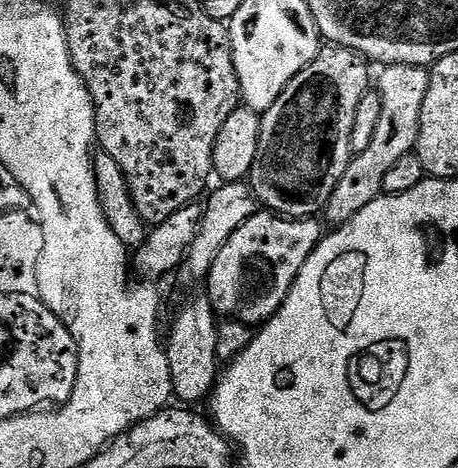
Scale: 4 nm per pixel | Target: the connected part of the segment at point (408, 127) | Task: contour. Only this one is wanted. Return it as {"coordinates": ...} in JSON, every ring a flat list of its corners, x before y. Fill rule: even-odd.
{"coordinates":[[387,65,380,70,381,82,376,82,376,92,381,94,381,110,379,111,379,124,375,127,375,135,371,135,371,143,367,143,364,151,353,153,350,156,348,165,343,171,343,179,331,191,331,199,325,204,323,217,326,222,330,221,330,226,346,225,367,203,371,203,376,197,383,193,383,175,395,167,395,162,403,159,403,155,414,152,419,139,419,123,423,115,423,99,427,99,427,87,429,86,430,70,423,65]]}

